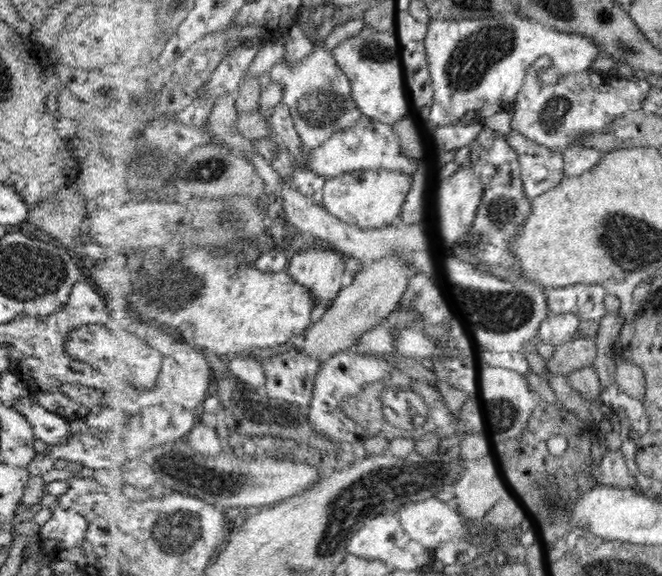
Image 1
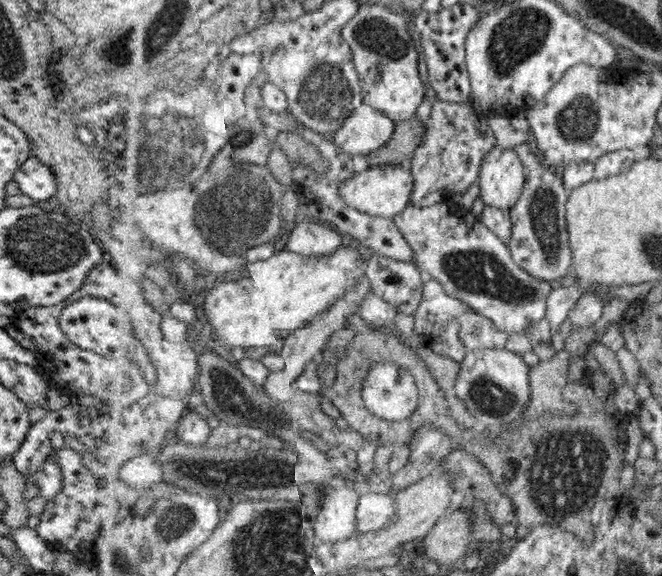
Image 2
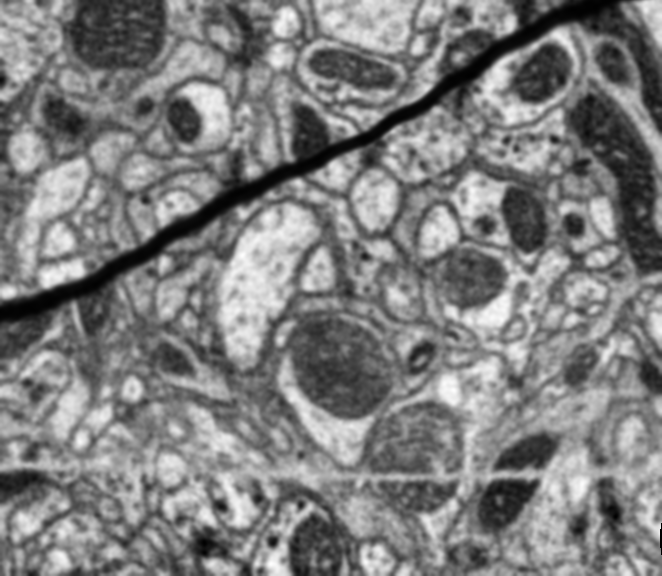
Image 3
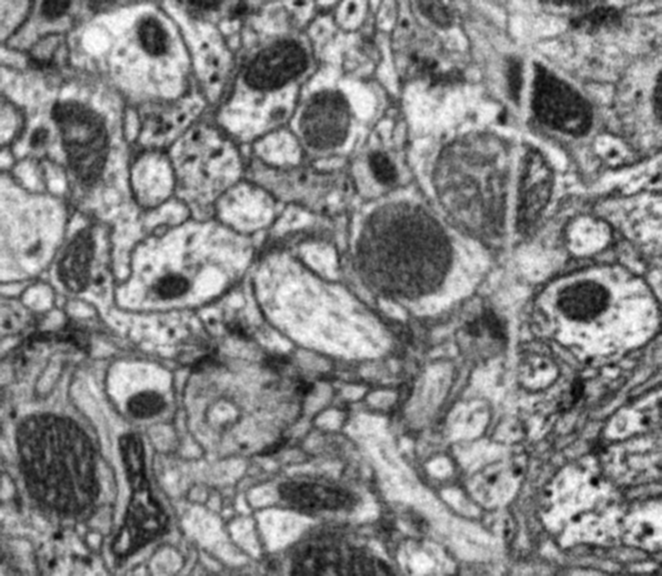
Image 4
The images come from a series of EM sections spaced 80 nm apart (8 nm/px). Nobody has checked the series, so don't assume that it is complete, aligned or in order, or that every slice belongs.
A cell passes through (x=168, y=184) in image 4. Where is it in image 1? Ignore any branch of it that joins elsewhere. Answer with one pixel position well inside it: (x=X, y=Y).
(x=451, y=206)

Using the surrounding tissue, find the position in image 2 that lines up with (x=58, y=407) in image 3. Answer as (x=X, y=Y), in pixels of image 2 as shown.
(x=165, y=502)

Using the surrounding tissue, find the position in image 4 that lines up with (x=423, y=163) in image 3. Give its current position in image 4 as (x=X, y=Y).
(x=219, y=166)

